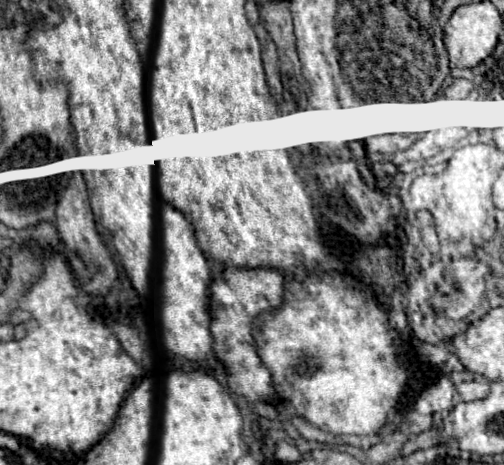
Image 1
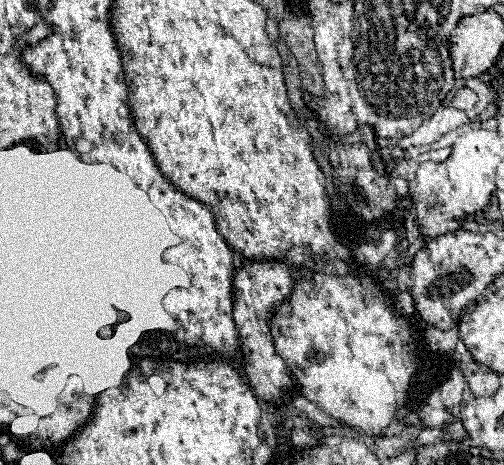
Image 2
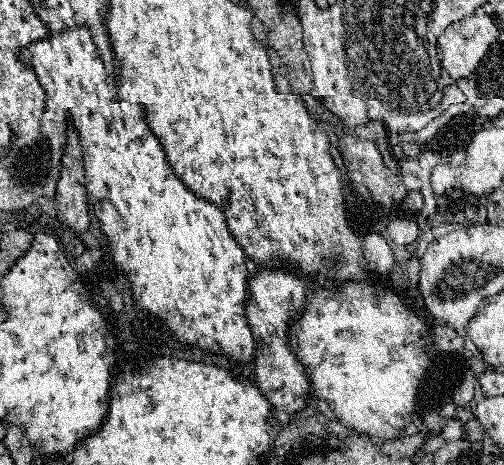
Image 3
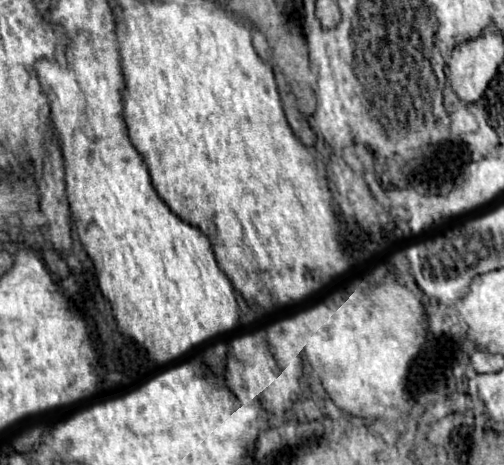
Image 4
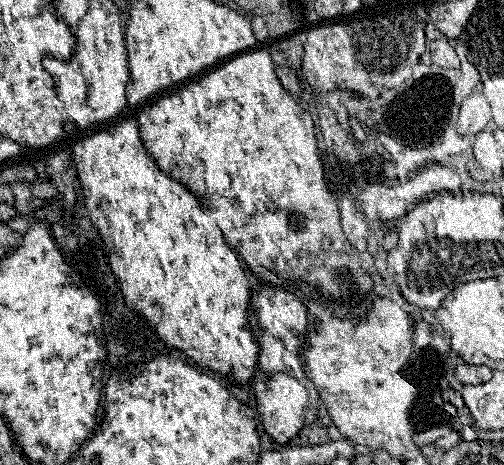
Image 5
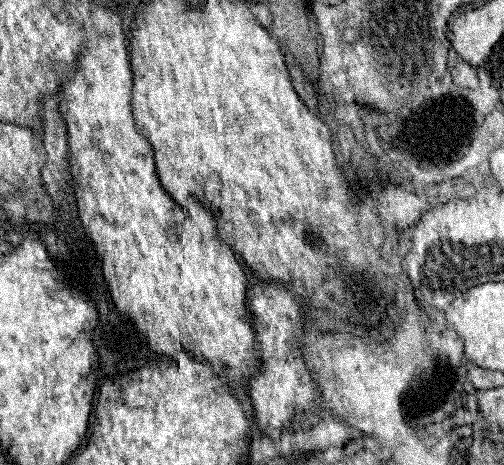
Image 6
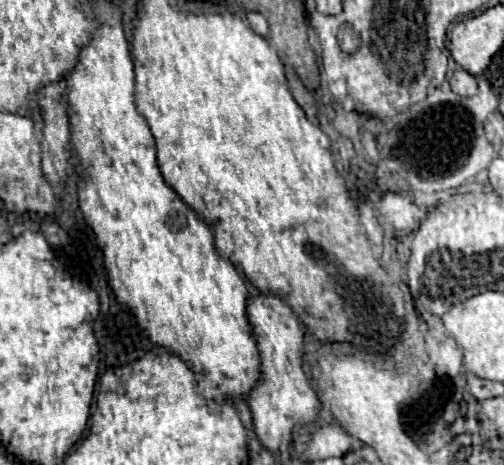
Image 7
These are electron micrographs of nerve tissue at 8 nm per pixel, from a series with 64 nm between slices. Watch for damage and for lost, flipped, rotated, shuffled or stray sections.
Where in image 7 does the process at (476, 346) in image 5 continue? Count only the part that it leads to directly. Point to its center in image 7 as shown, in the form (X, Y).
(503, 341)

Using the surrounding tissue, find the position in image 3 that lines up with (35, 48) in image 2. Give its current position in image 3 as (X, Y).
(24, 49)

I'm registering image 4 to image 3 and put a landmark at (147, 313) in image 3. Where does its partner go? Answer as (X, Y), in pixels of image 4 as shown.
(134, 341)

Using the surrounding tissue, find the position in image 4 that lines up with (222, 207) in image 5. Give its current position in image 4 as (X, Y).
(236, 256)

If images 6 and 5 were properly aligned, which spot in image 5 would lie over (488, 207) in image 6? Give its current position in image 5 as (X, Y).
(474, 199)

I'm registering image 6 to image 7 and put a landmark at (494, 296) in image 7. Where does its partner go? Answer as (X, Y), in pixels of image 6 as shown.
(495, 286)

